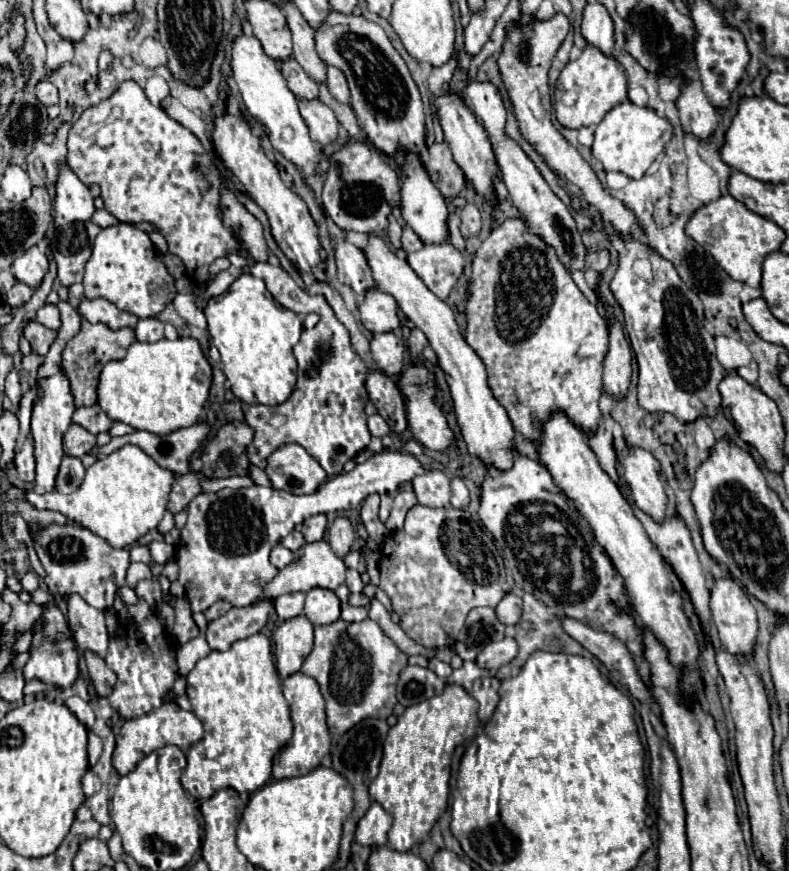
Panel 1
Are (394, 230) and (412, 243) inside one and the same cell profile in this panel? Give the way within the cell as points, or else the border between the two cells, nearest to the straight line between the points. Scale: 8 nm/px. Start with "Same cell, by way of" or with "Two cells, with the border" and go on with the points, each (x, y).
Two cells, with the border (403, 229), (401, 241), (402, 246), (404, 247), (404, 250), (407, 253)

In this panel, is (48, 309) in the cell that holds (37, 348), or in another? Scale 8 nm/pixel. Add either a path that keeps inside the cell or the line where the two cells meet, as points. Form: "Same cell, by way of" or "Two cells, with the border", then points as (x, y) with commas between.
Two cells, with the border (35, 319), (38, 322), (40, 322), (40, 324), (43, 324), (44, 326), (51, 328), (52, 330), (58, 331)

